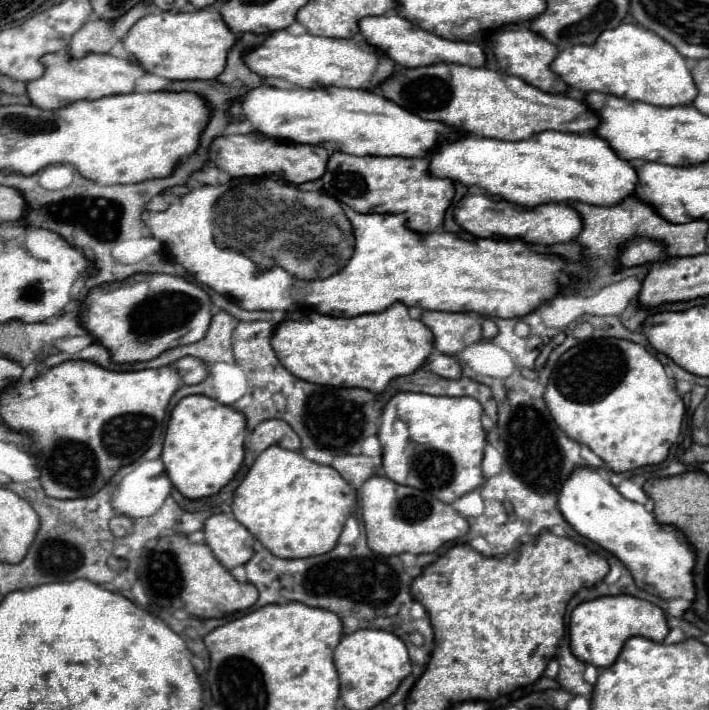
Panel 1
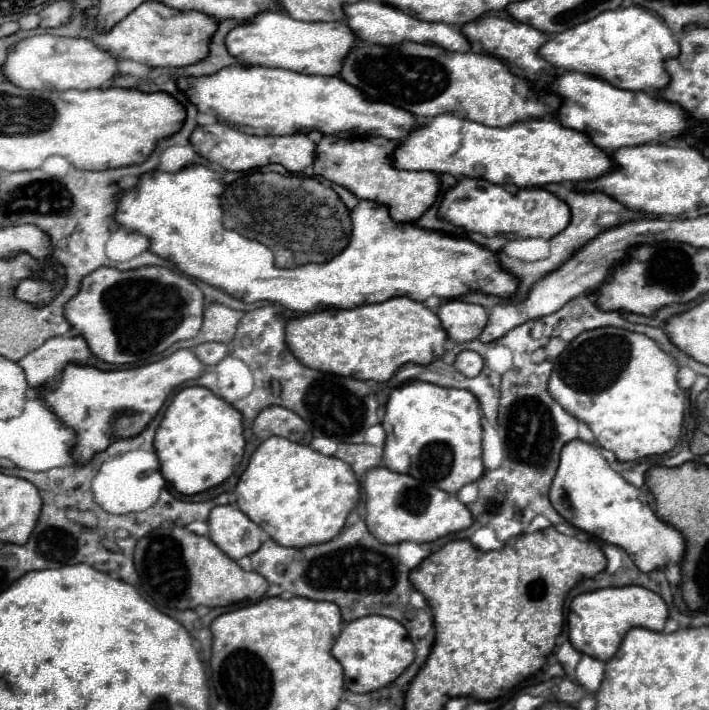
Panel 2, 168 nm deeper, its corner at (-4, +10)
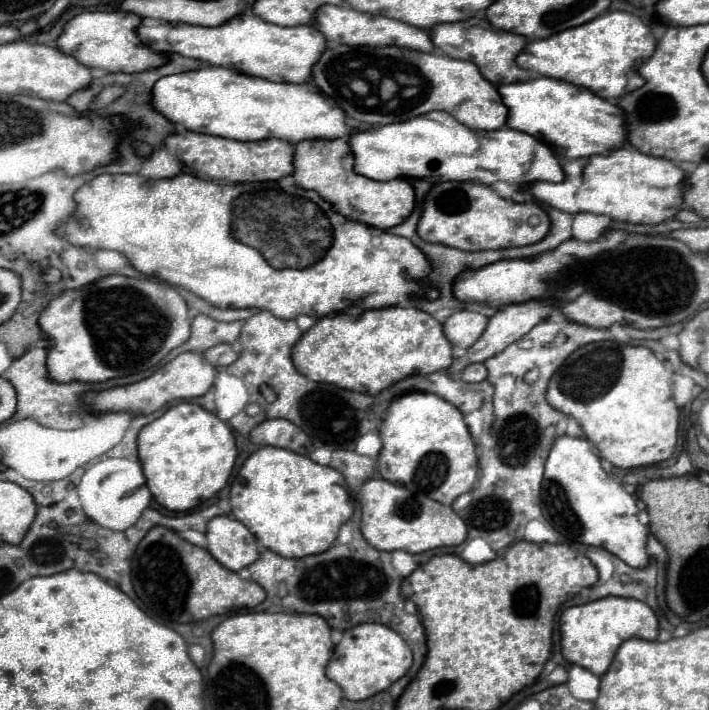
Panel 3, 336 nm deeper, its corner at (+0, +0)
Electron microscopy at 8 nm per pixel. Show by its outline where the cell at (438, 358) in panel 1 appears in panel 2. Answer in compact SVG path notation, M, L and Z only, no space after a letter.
M461 351L453 363L453 367L463 373L465 377L475 377L483 369L483 357L477 355L475 351Z

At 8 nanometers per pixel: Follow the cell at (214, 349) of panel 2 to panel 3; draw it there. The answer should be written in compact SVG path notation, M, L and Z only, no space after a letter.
M219 343L219 345L211 347L211 349L207 349L207 351L203 353L203 357L205 357L209 363L213 363L215 367L227 367L227 365L231 365L231 363L239 357L239 353L233 351L231 345Z

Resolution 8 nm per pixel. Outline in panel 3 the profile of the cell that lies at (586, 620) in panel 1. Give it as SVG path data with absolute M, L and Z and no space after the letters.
M603 597L585 605L569 607L561 615L561 653L567 663L579 665L583 669L589 669L595 675L603 675L619 645L631 637L653 641L657 639L659 623L653 613L653 609L639 601L639 599L625 599L625 597Z

